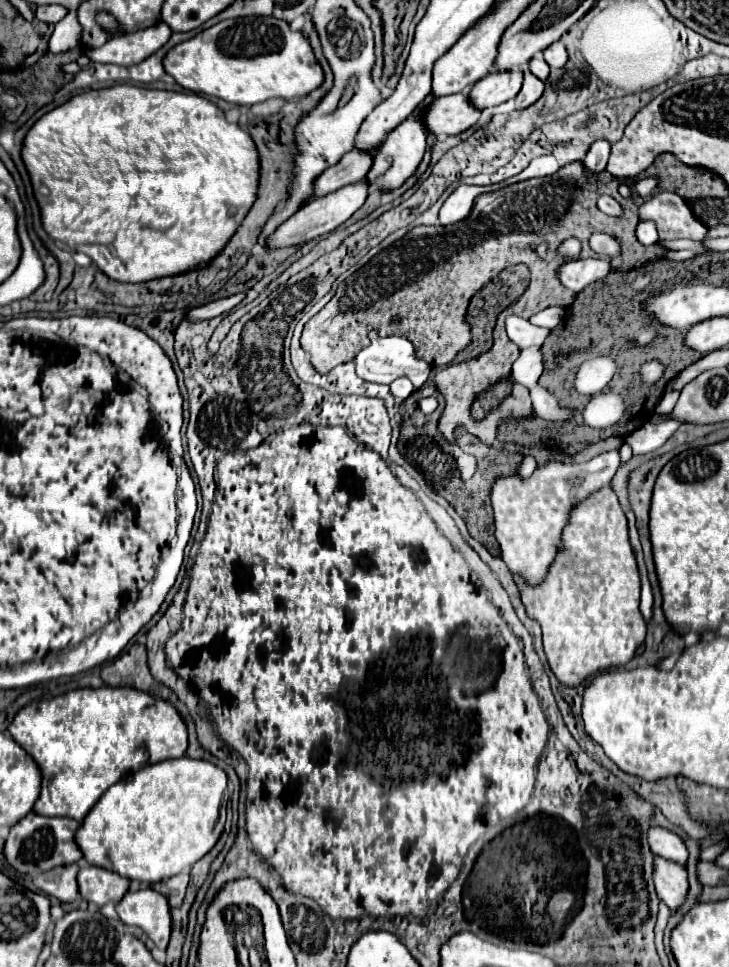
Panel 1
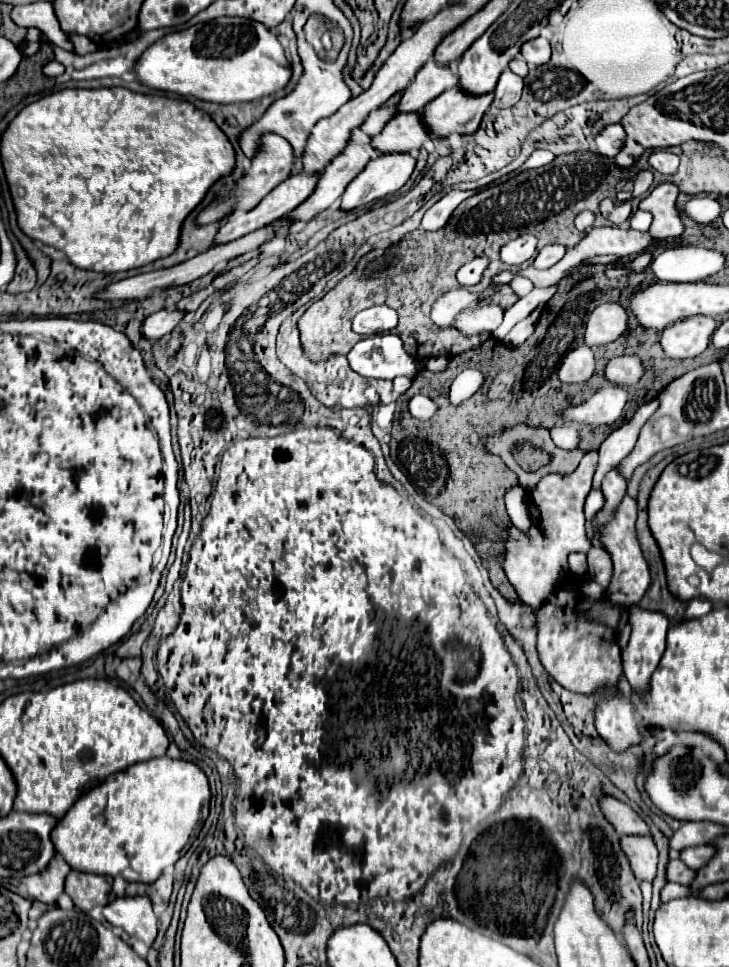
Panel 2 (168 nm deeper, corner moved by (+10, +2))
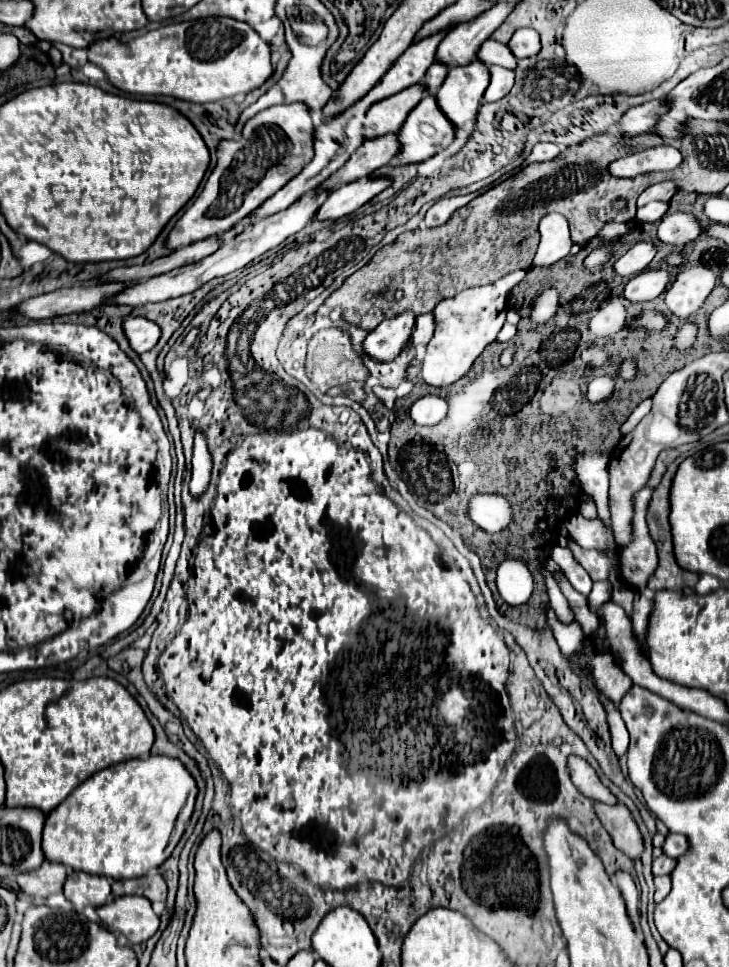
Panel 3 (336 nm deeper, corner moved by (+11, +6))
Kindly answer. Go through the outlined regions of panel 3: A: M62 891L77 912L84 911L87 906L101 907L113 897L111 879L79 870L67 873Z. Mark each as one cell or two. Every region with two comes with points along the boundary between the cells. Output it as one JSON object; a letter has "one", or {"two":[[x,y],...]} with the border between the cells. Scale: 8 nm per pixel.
{"A":"one"}

